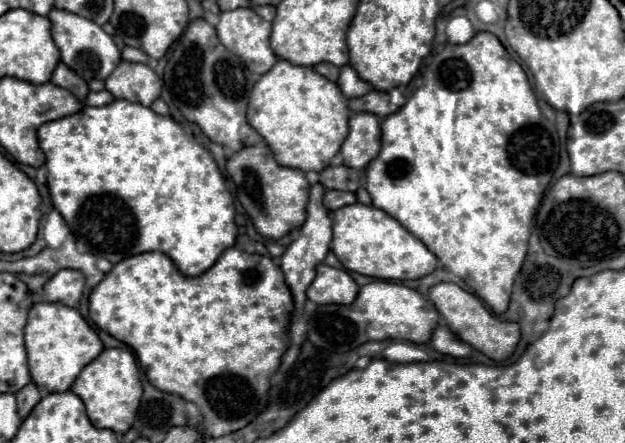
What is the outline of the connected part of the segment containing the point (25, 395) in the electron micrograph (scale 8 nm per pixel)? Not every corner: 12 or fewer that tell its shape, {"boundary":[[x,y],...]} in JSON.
{"boundary":[[29,382],[17,392],[19,416],[33,410],[41,400],[37,384]]}

